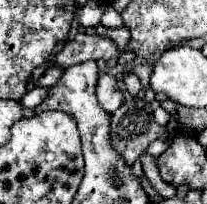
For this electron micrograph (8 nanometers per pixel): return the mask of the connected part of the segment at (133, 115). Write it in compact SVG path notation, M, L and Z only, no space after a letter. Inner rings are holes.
M143 95L127 97L111 115L111 143L127 163L135 163L147 147L165 133L153 119L153 109Z

